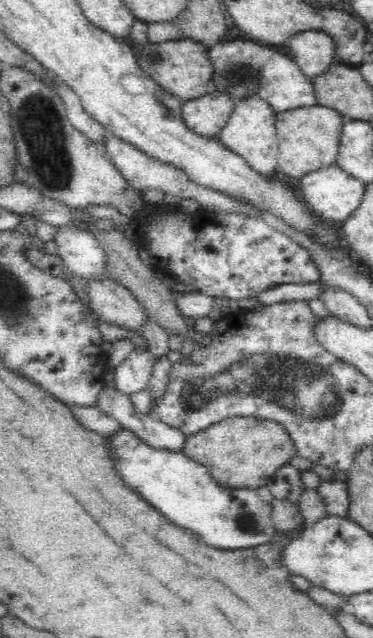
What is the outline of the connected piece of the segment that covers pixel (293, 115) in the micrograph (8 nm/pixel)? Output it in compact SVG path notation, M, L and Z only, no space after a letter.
M311 105L275 112L275 127L279 142L276 169L287 177L299 179L306 173L335 163L345 118L324 105Z

